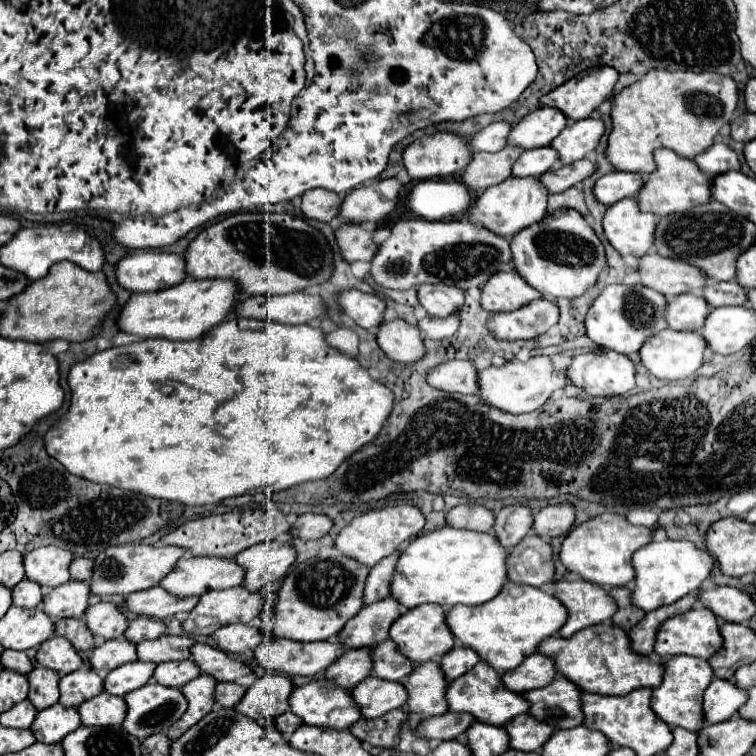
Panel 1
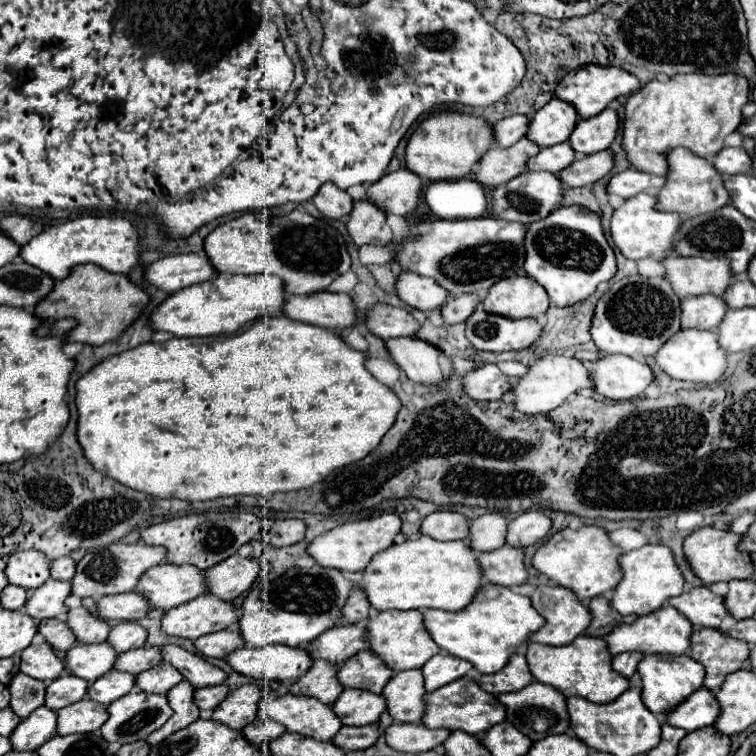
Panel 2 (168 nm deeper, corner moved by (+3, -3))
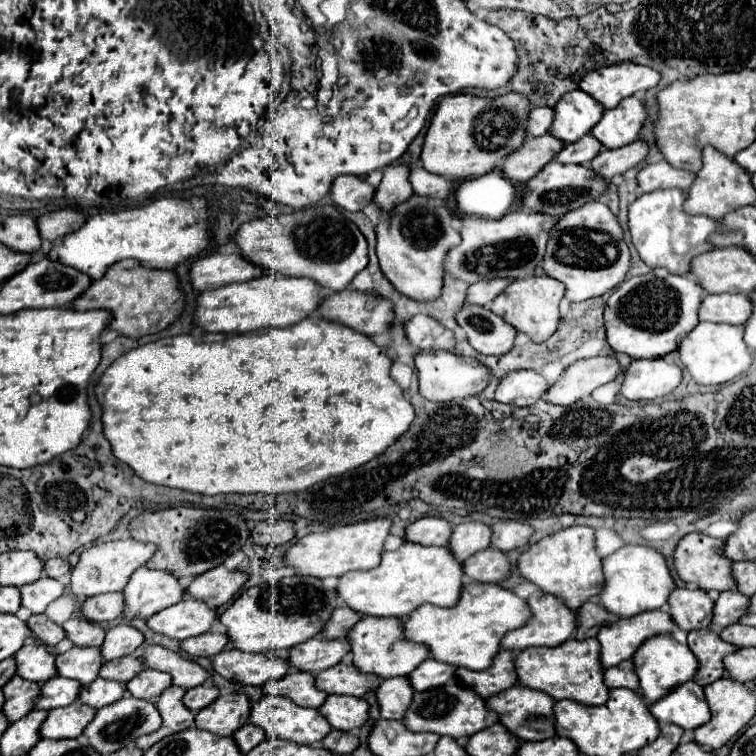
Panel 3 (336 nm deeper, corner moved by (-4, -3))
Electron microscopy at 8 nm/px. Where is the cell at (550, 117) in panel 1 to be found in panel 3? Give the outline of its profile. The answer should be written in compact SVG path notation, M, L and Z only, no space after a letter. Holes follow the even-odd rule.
M575 89L565 93L553 111L555 117L549 127L549 135L563 143L573 143L591 131L605 109L591 95Z

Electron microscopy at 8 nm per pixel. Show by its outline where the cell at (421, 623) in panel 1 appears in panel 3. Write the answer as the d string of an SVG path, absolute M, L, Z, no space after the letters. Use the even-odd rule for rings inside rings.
M363 617L347 635L351 643L353 663L363 673L375 673L383 679L407 675L413 669L417 669L425 659L429 659L431 651L423 647L423 643L415 643L405 639L405 627L403 619L399 617Z

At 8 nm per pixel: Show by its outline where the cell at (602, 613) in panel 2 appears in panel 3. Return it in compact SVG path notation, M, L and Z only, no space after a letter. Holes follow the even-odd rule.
M587 601L587 603L579 609L577 639L581 639L581 635L583 635L585 639L595 637L595 635L599 633L599 629L601 629L609 619L611 619L611 613L607 613L607 609L603 609L603 605Z

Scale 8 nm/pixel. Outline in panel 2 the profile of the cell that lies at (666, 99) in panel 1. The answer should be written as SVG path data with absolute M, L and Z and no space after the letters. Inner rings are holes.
M674 75L666 81L650 81L638 93L628 97L624 119L624 149L630 163L646 173L666 175L666 155L674 147L686 147L704 159L716 157L724 139L742 123L742 107L748 103L748 79L724 75Z

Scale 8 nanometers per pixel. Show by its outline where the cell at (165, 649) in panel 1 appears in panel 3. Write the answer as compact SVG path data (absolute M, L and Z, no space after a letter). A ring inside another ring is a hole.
M127 655L127 657L119 657L115 661L107 661L101 667L101 677L103 679L115 679L121 683L131 681L131 677L135 677L137 673L141 673L141 669L145 669L141 657L137 655Z

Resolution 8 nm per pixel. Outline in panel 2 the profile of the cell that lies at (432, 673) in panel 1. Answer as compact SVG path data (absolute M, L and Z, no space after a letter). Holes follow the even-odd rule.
M420 669L394 673L382 691L388 713L394 721L402 723L420 723L424 715L424 693L426 689Z

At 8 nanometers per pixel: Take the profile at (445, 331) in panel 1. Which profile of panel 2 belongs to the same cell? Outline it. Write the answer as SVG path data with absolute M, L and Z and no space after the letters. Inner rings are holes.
M464 293L460 297L452 297L444 303L442 307L442 319L446 325L456 325L456 323L462 323L470 317L470 313L476 309L476 305L480 303L480 297L478 295L470 295L470 293Z

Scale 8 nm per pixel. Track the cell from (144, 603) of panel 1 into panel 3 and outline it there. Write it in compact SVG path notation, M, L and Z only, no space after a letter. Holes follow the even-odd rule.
M105 593L99 597L89 597L89 599L85 599L81 609L83 609L85 617L95 623L113 621L123 615L125 597L123 597L123 593Z

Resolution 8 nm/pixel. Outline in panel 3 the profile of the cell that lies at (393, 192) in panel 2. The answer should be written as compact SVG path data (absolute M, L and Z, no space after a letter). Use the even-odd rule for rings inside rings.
M421 165L411 167L409 183L413 187L413 195L435 197L435 199L447 199L447 195L451 193L451 185L453 185L449 179L433 175L425 171Z

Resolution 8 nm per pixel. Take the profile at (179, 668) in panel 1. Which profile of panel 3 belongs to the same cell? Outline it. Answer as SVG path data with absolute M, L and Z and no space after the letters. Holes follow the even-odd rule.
M143 669L137 677L133 677L129 683L125 683L127 691L133 697L139 699L147 699L147 701L157 701L161 697L161 693L171 685L171 675L163 673L163 671L151 671L151 669Z

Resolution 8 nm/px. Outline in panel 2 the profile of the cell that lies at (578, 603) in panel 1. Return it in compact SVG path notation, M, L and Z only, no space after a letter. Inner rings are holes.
M556 585L536 587L530 595L532 605L544 617L544 625L528 641L564 645L574 641L590 623L590 611L568 589Z

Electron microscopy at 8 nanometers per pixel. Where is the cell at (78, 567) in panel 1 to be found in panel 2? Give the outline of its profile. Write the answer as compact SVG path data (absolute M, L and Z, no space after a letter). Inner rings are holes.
M60 557L60 559L52 561L52 565L50 565L50 577L52 579L72 581L74 573L76 573L76 563L70 557Z

